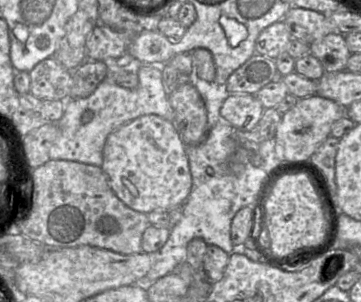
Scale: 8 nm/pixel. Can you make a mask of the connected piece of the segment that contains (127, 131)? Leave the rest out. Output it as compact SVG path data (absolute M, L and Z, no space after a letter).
M155 114L138 117L109 134L101 169L115 195L129 208L145 214L182 207L191 192L185 144L174 124Z

